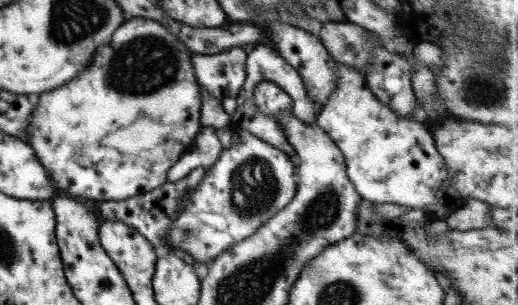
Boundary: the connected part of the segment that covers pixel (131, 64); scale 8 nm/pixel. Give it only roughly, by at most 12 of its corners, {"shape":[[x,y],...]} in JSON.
{"shape":[[123,21],[24,134],[58,192],[122,201],[200,129],[192,53]]}

